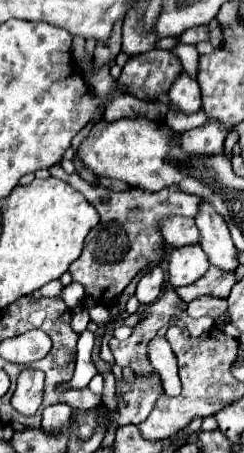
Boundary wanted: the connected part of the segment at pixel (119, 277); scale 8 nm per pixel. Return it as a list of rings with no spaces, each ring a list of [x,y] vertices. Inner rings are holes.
[[[60,165],[50,167],[50,174],[76,187],[96,207],[100,215],[100,223],[90,229],[82,255],[70,265],[70,273],[72,279],[82,283],[86,293],[92,293],[92,297],[102,305],[114,303],[134,279],[134,275],[162,255],[158,231],[160,219],[174,215],[196,217],[200,203],[198,197],[180,191],[178,185],[168,185],[168,189],[162,189],[158,193],[148,193],[138,187],[126,191],[108,191],[98,185],[88,185],[78,173],[66,175]]]

